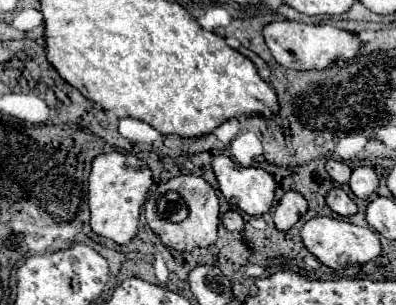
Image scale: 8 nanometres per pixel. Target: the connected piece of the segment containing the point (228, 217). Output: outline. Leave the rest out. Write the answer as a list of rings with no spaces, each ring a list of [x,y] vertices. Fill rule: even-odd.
[[[228,210],[224,216],[222,216],[222,224],[226,226],[226,230],[230,232],[242,232],[244,228],[244,220],[240,216],[238,210]]]

